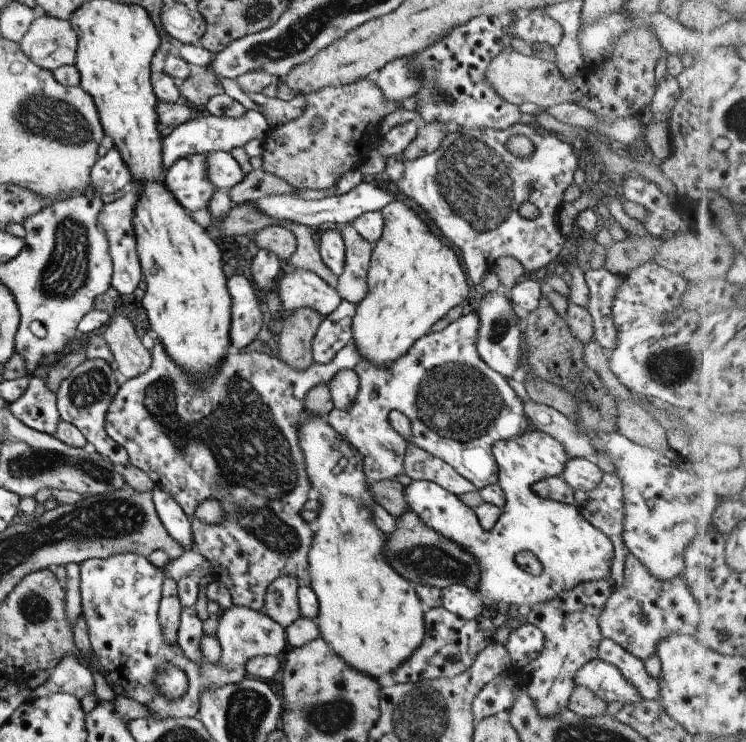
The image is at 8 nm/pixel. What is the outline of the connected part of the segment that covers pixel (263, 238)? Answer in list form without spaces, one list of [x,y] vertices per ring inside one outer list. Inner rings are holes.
[[[270,225],[260,229],[253,236],[253,240],[259,249],[270,251],[278,256],[284,265],[297,249],[295,234],[280,225]]]

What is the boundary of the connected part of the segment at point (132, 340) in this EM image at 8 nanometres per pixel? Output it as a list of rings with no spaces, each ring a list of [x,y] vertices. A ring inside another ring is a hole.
[[[114,312],[103,333],[115,358],[116,370],[127,380],[144,374],[151,365],[151,352],[142,345],[126,312]]]

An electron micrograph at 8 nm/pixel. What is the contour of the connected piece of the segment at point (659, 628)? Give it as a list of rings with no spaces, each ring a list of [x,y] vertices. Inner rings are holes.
[[[629,552],[624,578],[624,584],[612,592],[599,616],[599,627],[604,638],[612,639],[628,653],[644,661],[656,654],[659,641],[669,635],[695,634],[700,623],[699,604],[682,576],[667,581],[654,578]]]

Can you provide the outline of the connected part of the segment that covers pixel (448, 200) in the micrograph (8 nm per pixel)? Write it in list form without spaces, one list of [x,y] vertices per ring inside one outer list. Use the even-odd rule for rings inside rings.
[[[516,123],[503,131],[460,128],[449,132],[438,150],[423,157],[411,161],[402,155],[389,156],[385,171],[394,184],[430,216],[440,234],[458,248],[467,276],[478,284],[482,282],[484,273],[493,270],[495,260],[500,257],[515,258],[528,274],[558,258],[566,236],[557,225],[557,213],[564,204],[566,188],[574,182],[577,166],[578,160],[572,152],[571,142],[551,132],[538,134],[532,124]],[[520,135],[527,136],[535,146],[534,152],[524,158],[514,156],[507,147],[510,137]],[[524,202],[532,202],[538,208],[536,218],[526,219],[520,215],[518,208]]]

